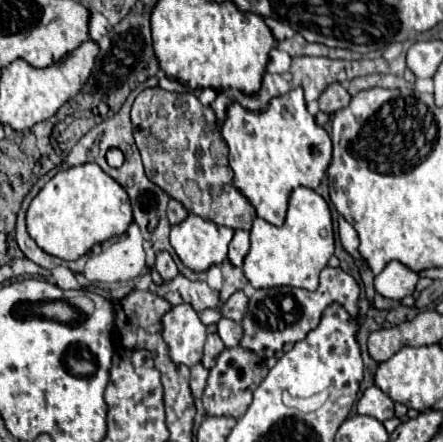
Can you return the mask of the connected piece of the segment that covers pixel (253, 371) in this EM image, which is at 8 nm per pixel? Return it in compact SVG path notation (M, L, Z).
M231 347L225 349L219 357L215 367L209 371L207 387L203 391L203 407L207 415L219 415L219 417L235 417L239 419L243 411L247 411L251 403L251 395L255 387L267 377L269 369L261 357L257 357L253 351L247 351L243 347Z

